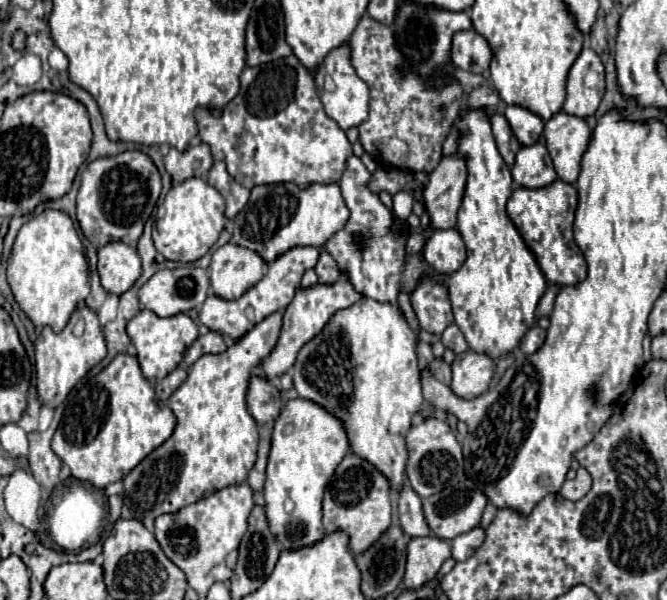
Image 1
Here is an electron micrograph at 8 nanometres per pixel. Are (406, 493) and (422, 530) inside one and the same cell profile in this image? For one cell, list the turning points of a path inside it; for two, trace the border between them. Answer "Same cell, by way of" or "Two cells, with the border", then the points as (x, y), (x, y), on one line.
Same cell, by way of (413, 504)

